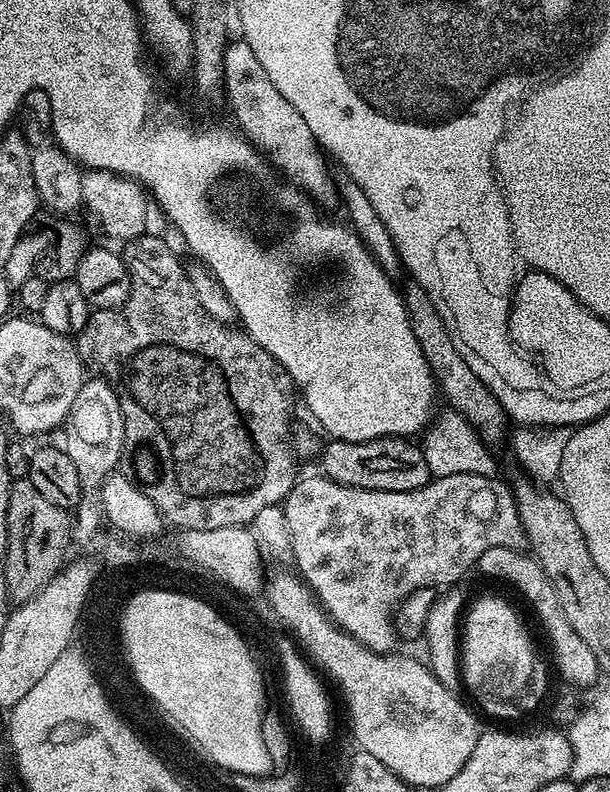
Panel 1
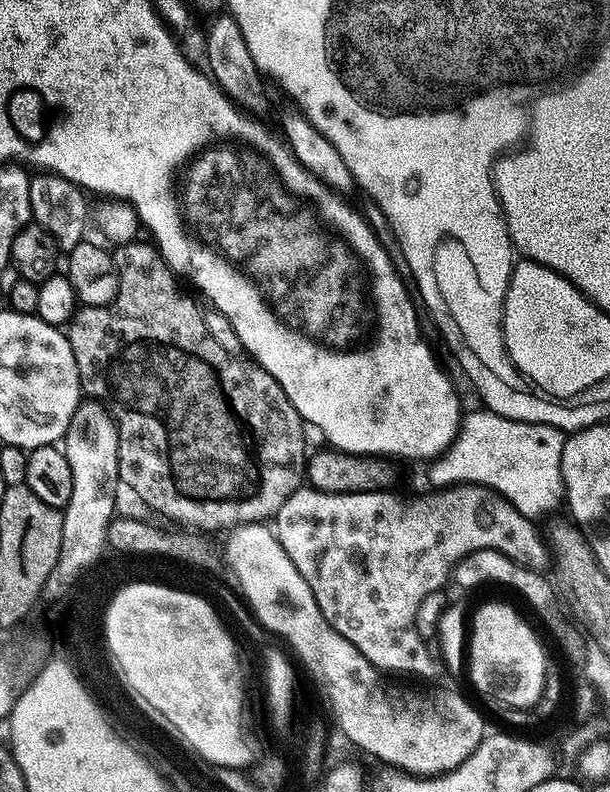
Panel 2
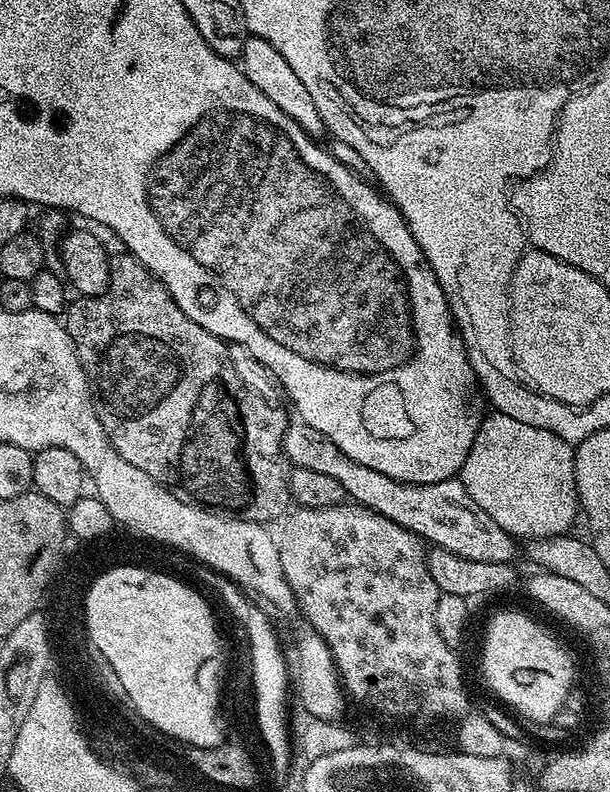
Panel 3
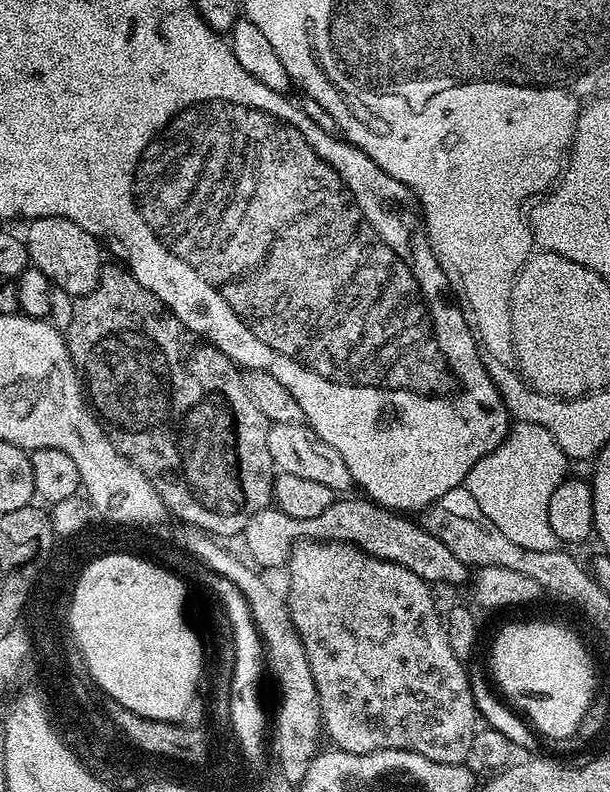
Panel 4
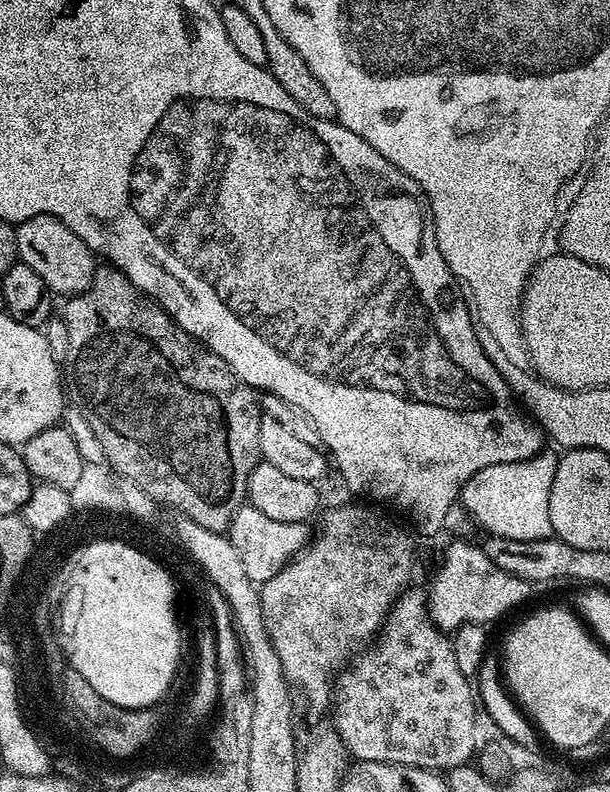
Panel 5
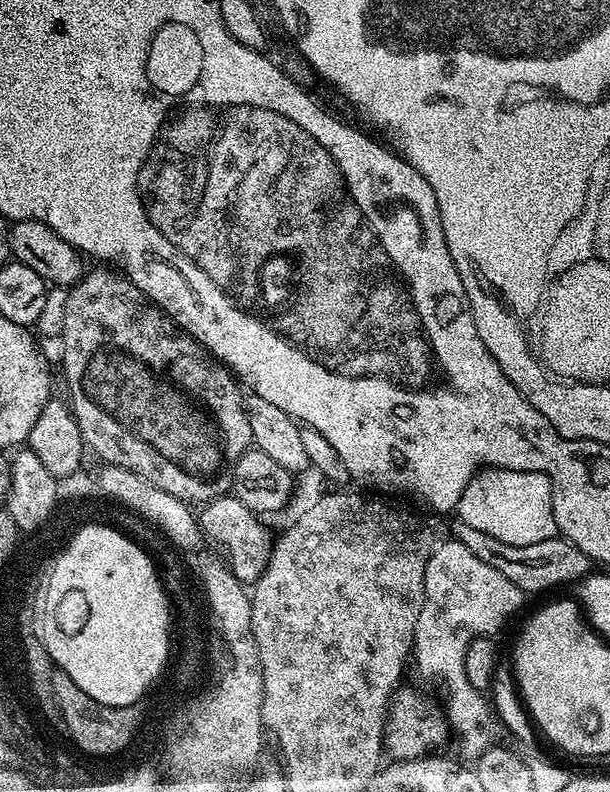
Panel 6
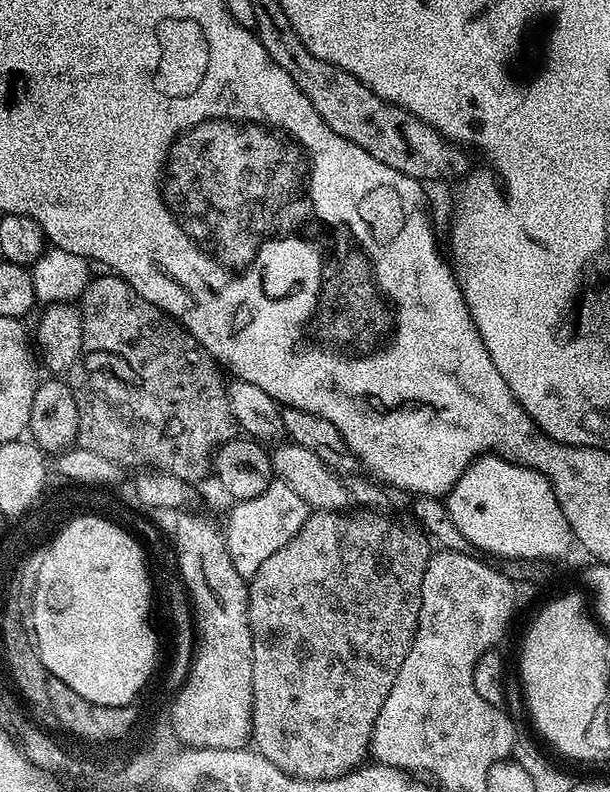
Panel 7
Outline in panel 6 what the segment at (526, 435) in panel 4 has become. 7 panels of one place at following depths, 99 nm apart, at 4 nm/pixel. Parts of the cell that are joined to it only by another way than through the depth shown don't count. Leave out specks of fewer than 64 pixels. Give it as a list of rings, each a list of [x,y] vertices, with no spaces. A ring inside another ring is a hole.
[[[484,468],[462,490],[462,498],[454,509],[459,523],[474,526],[506,542],[510,546],[530,546],[533,542],[546,542],[557,535],[554,522],[552,483],[544,472],[519,472],[505,468]]]

